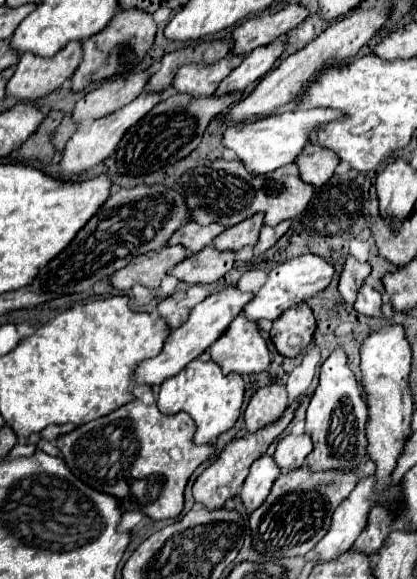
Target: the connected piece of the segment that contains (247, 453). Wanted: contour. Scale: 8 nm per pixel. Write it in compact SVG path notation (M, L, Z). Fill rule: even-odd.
M293 403L277 423L271 423L271 425L267 425L265 429L259 429L257 433L251 433L251 435L247 435L247 437L233 439L233 441L223 449L223 453L195 479L195 485L193 485L193 497L195 497L195 501L201 503L201 505L207 507L207 509L219 509L219 507L225 505L227 499L233 499L233 497L239 493L239 489L241 489L241 485L243 485L243 481L245 481L245 477L247 477L247 473L249 473L251 463L253 463L255 459L259 459L259 457L267 451L267 447L283 433L283 429L287 427L287 423L293 419L295 407L297 407L297 403Z

